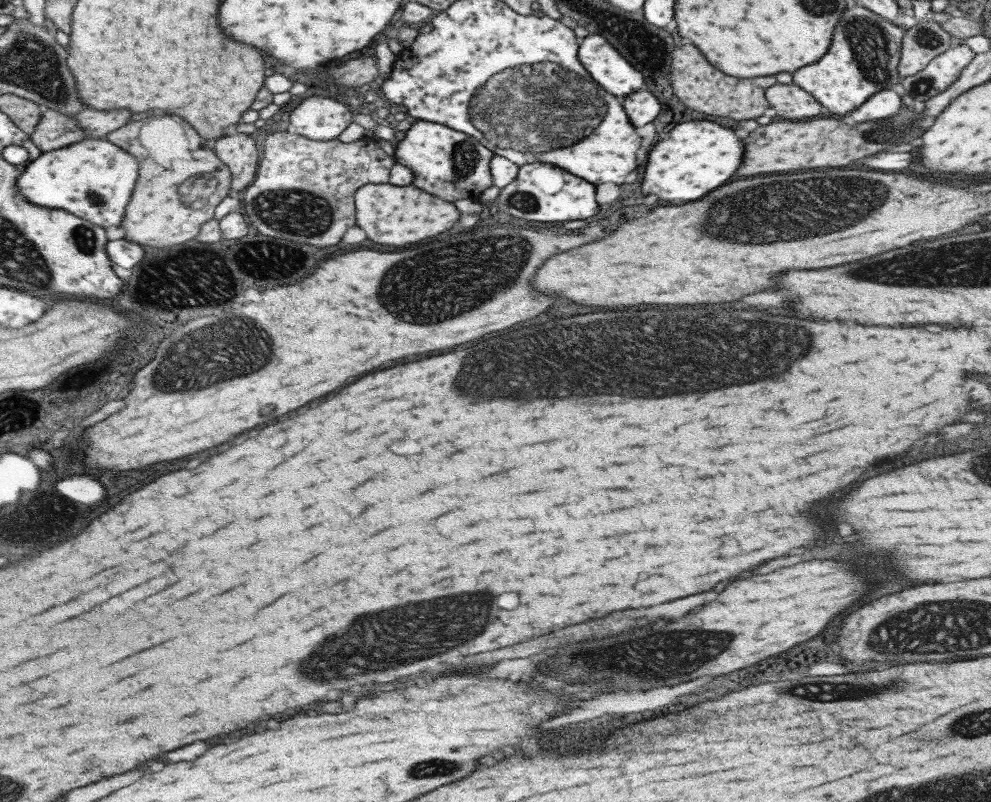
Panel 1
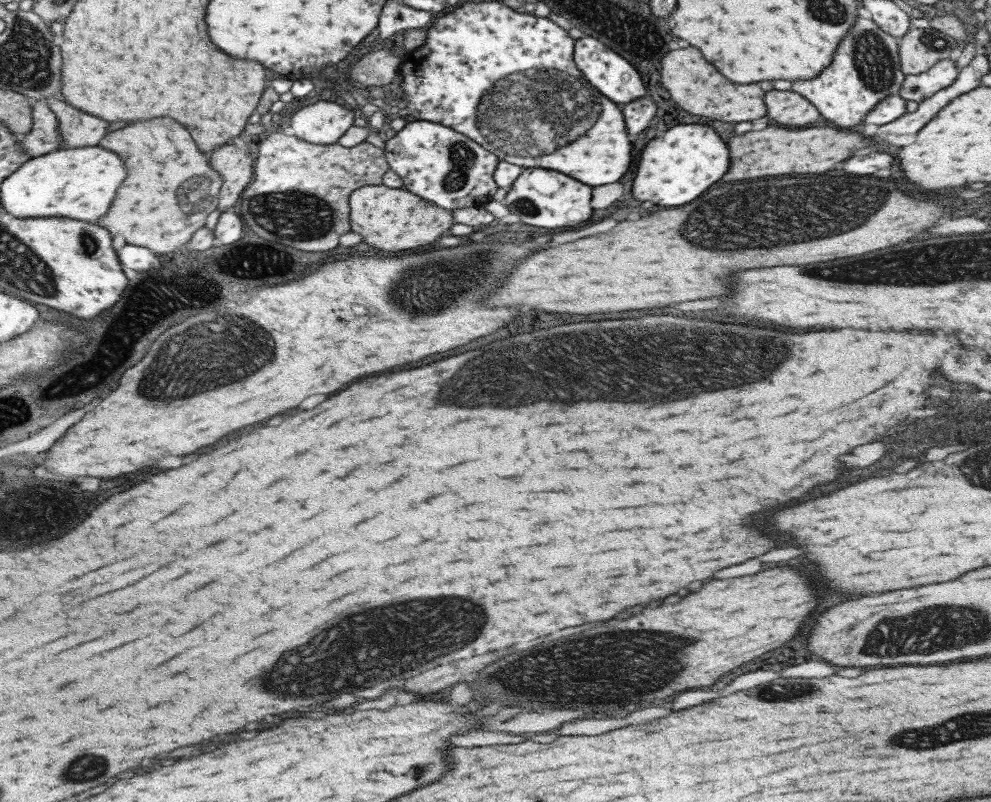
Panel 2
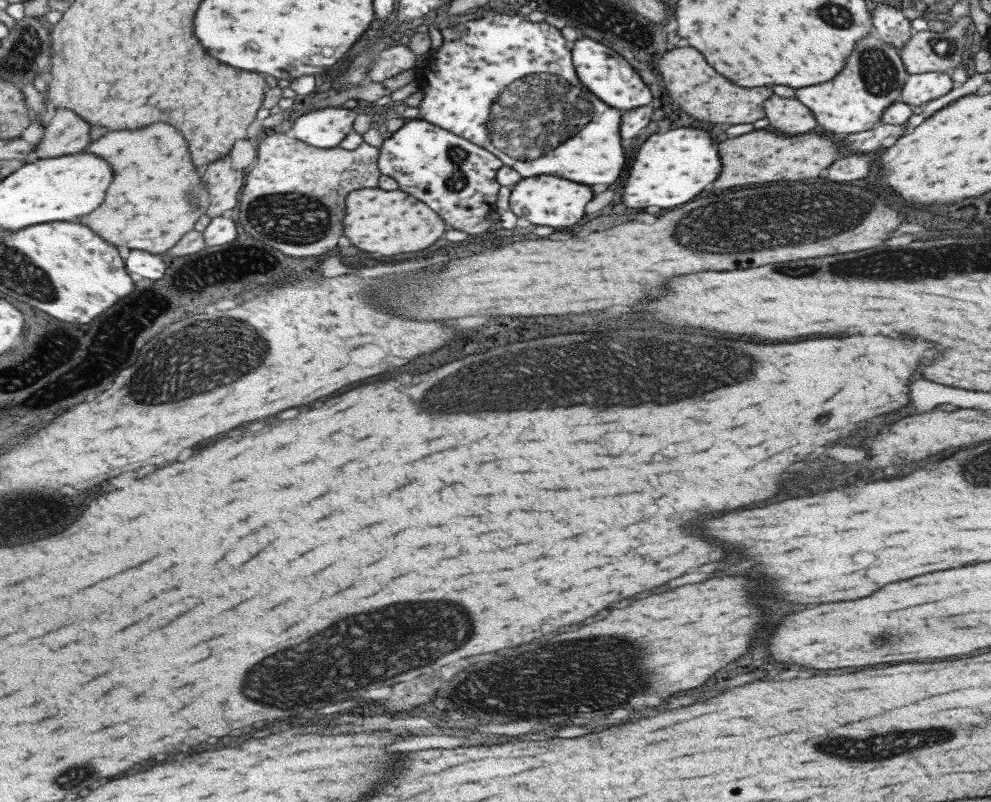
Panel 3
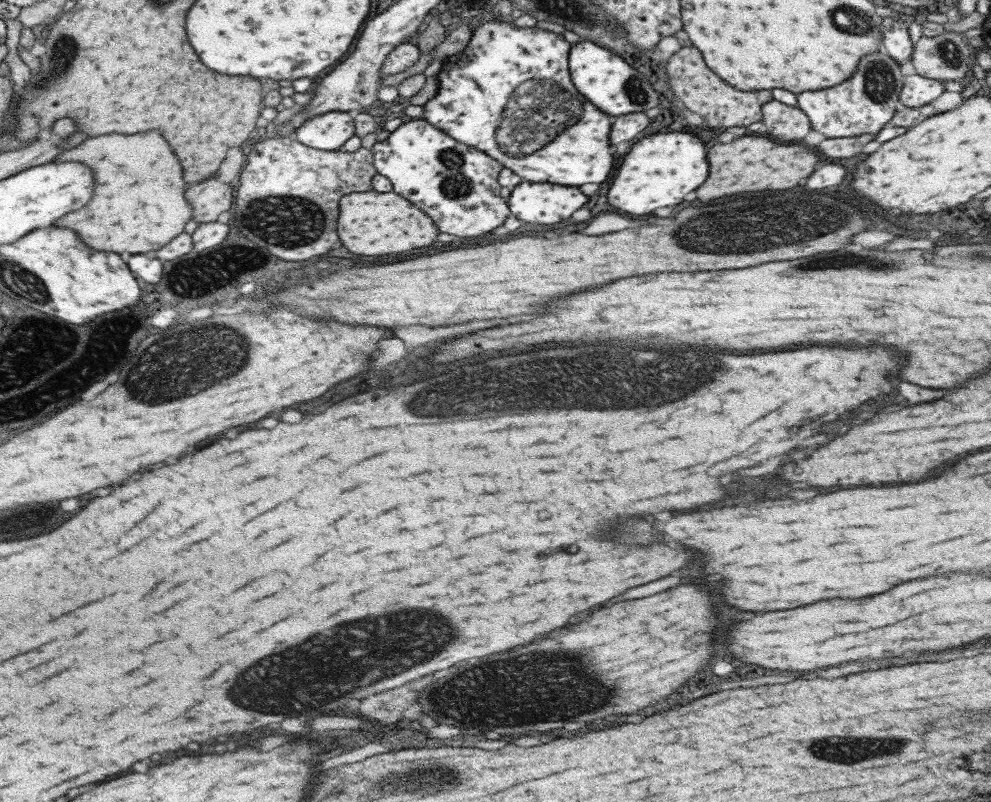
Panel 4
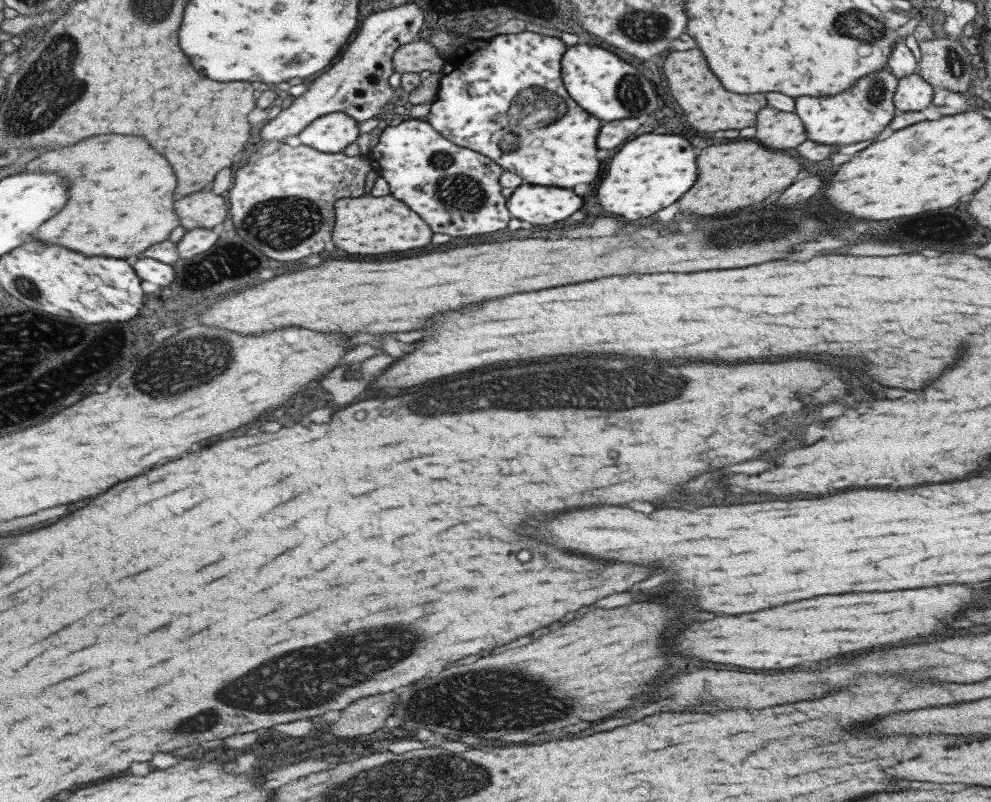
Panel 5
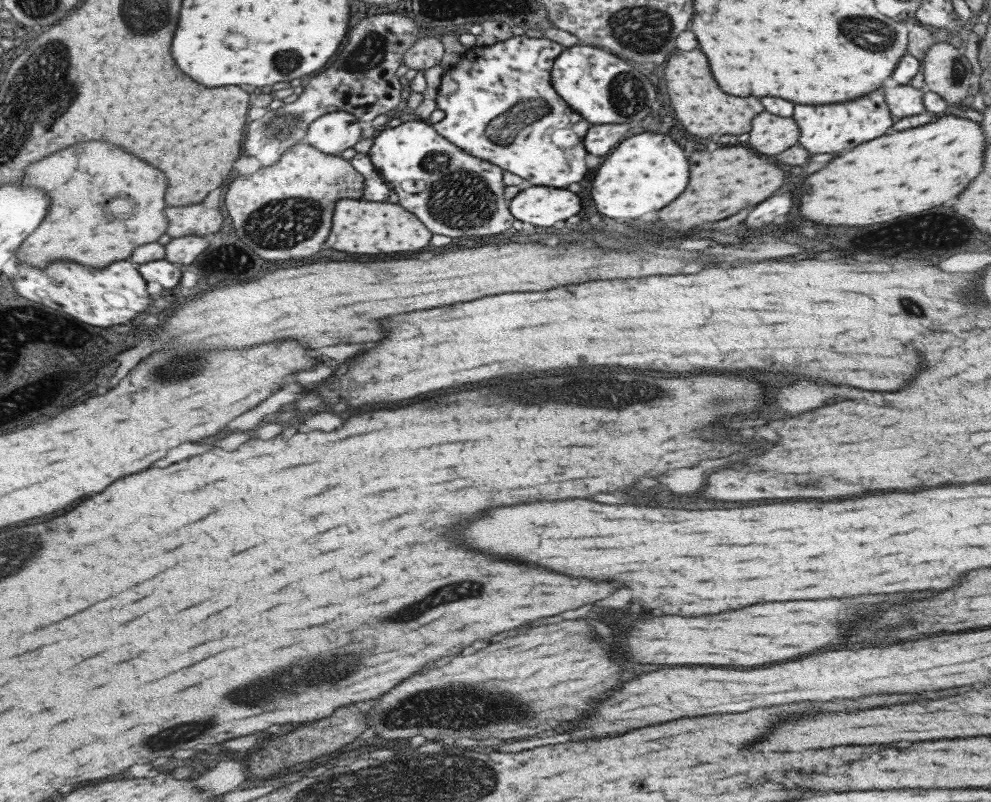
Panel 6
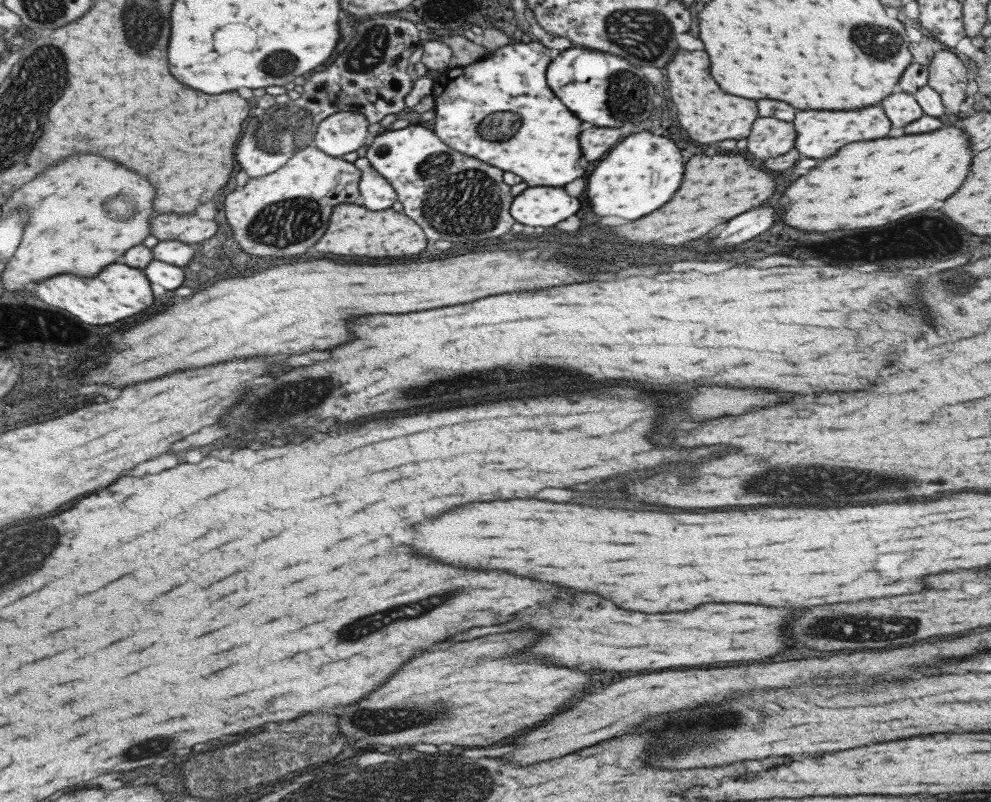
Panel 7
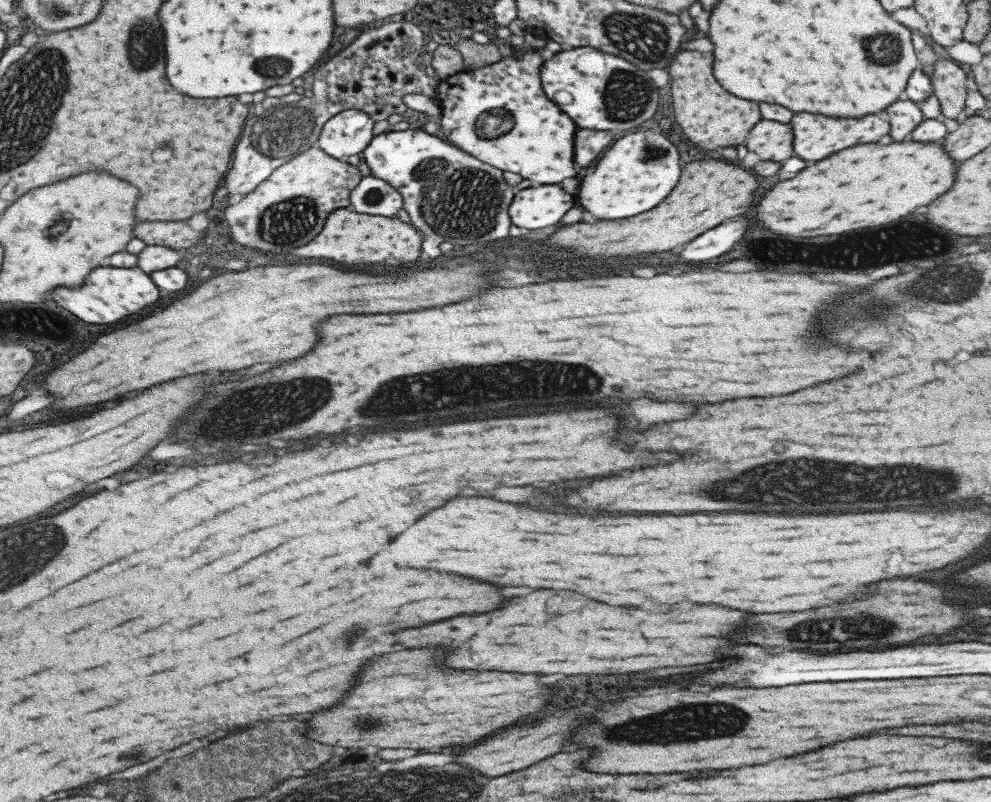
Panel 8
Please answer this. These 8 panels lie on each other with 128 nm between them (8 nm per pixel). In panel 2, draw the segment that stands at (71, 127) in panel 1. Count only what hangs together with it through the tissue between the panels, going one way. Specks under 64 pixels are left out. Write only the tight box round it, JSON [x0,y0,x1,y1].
[19,101,59,159]

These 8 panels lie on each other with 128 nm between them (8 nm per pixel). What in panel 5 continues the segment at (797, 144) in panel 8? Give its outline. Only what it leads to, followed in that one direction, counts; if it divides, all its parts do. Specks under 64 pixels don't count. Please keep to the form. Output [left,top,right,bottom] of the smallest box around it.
[795,70,898,146]

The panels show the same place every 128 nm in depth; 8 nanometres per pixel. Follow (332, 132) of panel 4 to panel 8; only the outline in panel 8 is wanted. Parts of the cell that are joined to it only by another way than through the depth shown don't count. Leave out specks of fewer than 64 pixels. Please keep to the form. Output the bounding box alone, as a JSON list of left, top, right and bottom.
[315,109,373,160]

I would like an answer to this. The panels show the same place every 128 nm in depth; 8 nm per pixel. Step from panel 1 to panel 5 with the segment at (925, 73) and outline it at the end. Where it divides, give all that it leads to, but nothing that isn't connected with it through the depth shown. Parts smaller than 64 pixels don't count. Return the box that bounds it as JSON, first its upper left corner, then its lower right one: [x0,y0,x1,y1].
[893,74,934,112]

